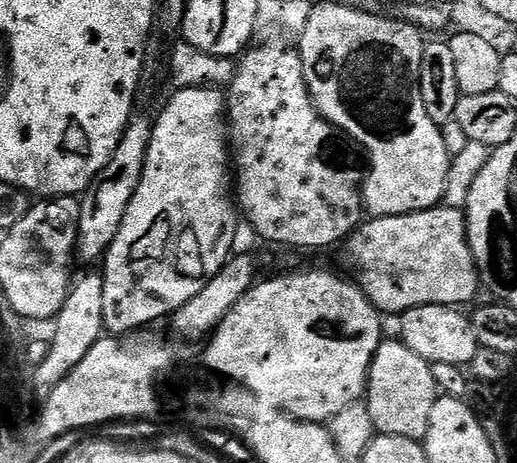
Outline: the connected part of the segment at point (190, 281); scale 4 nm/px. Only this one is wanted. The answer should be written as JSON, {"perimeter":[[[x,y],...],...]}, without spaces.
{"perimeter":[[[202,86],[177,89],[172,99],[164,106],[164,111],[154,118],[152,127],[152,139],[150,148],[146,152],[146,164],[142,172],[142,180],[130,200],[130,208],[126,208],[126,216],[122,220],[121,230],[115,236],[113,243],[108,248],[108,253],[102,259],[102,273],[104,275],[104,287],[102,288],[102,316],[104,317],[104,329],[112,336],[128,336],[141,328],[148,328],[151,322],[159,318],[167,319],[176,313],[182,304],[194,300],[202,288],[226,265],[232,254],[234,244],[234,232],[238,221],[238,206],[234,201],[234,178],[230,173],[230,135],[226,129],[226,98],[219,89]]]}

